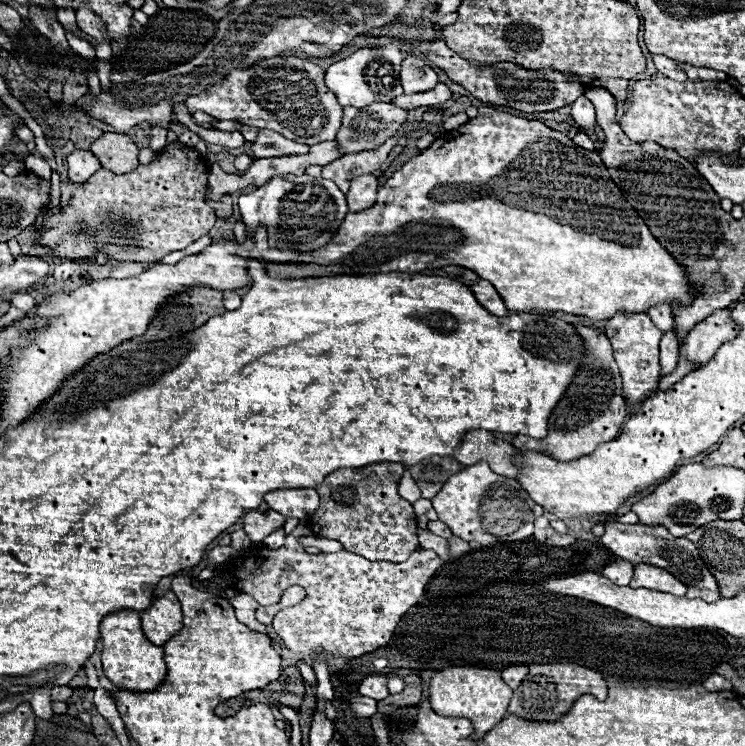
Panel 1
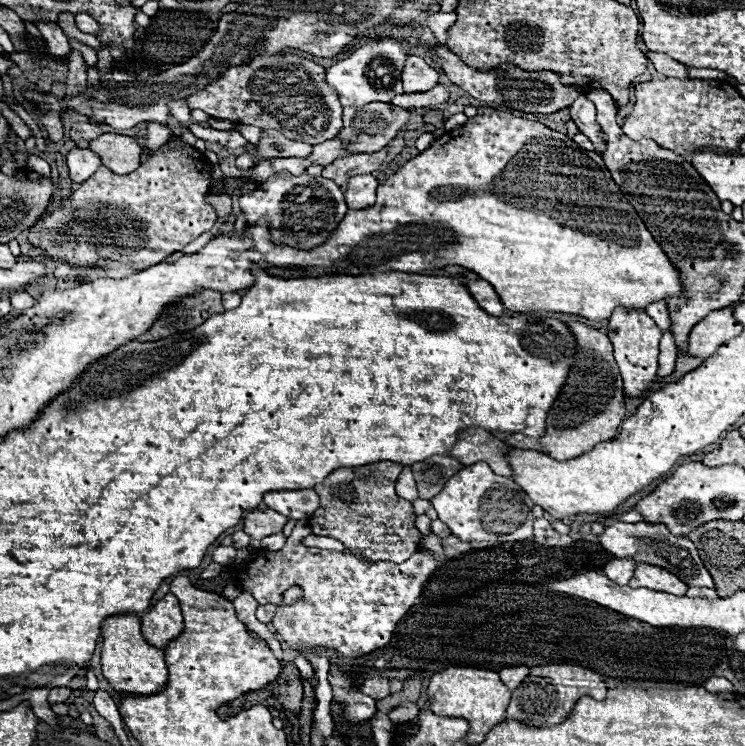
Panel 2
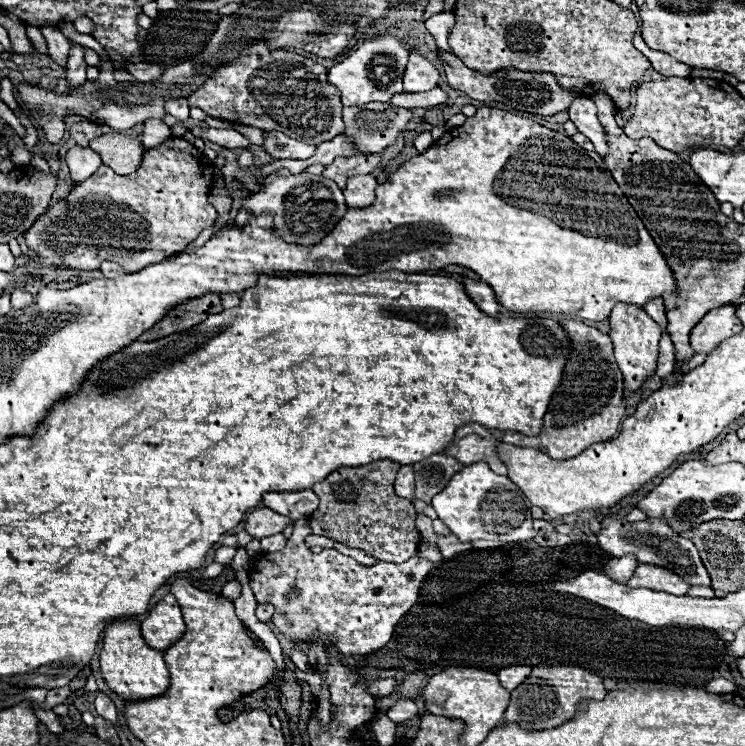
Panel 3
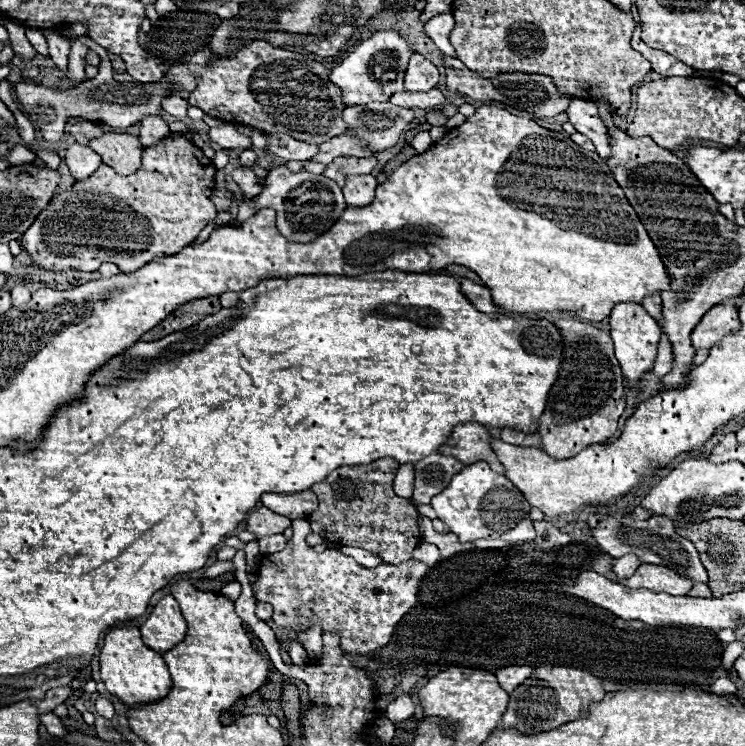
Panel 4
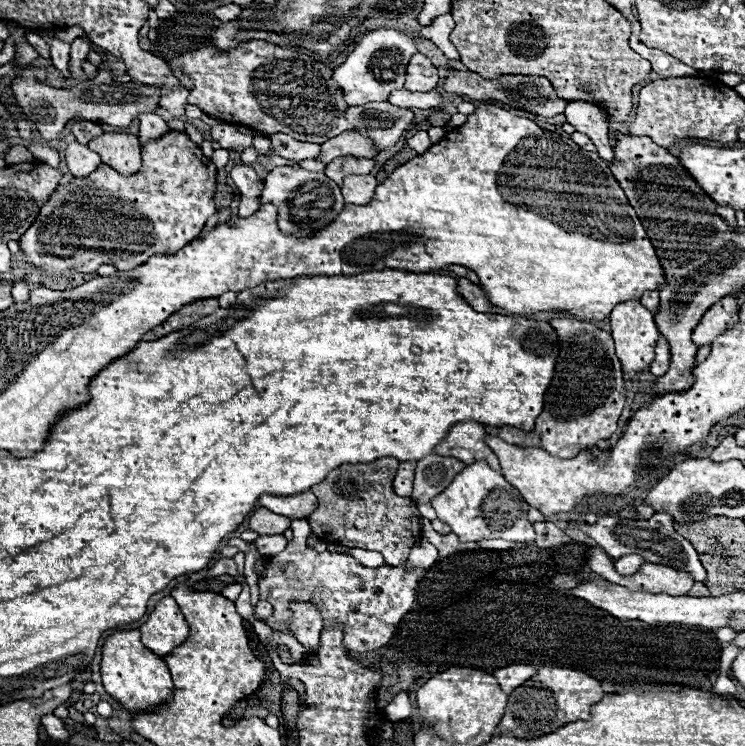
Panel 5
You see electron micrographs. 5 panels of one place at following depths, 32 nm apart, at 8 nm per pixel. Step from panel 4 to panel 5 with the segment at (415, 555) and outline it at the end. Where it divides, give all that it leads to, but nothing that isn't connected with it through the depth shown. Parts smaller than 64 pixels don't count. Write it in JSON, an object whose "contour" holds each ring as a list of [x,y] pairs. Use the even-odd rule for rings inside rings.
{"contour":[[[418,540],[412,550],[410,550],[410,556],[408,560],[404,562],[406,570],[412,570],[412,568],[430,568],[438,558],[438,550],[426,542],[426,540]]]}

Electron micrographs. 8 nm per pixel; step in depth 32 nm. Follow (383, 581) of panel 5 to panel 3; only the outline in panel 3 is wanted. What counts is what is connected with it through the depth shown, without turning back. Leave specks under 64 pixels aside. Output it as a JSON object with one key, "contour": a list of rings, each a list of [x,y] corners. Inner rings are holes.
{"contour":[[[306,520],[294,522],[294,534],[286,548],[274,554],[260,552],[250,570],[250,586],[256,600],[276,608],[272,622],[278,632],[294,644],[306,642],[312,632],[318,632],[320,640],[332,636],[336,638],[340,652],[350,656],[370,654],[386,646],[394,626],[416,604],[418,590],[434,564],[414,556],[402,564],[378,562],[376,566],[362,566],[338,550],[322,550],[320,554],[310,552],[304,544],[308,534],[310,526]],[[294,588],[298,594],[288,598]]]}

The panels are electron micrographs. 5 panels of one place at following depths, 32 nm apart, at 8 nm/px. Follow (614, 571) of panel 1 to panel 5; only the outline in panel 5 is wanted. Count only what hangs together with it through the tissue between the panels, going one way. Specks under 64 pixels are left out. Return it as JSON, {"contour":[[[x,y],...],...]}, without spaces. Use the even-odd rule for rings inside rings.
{"contour":[[[626,554],[626,556],[622,556],[622,558],[618,558],[618,560],[614,562],[618,574],[622,574],[622,576],[636,574],[642,564],[644,564],[644,558],[638,556],[638,554]]]}

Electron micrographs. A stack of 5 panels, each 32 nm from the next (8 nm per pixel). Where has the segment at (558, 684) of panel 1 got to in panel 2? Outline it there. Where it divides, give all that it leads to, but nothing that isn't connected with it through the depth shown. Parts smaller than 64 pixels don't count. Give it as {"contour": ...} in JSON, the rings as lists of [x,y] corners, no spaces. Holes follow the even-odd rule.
{"contour":[[[554,664],[554,666],[534,666],[530,676],[512,692],[512,702],[506,710],[508,720],[518,720],[524,726],[556,726],[568,718],[582,696],[590,696],[594,700],[606,698],[606,686],[596,672],[590,672],[572,664]]]}

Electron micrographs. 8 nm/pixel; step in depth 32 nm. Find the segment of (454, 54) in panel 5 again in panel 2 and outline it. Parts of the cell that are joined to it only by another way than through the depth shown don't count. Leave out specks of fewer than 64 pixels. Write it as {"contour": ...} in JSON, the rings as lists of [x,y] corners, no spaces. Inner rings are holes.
{"contour":[[[438,12],[438,14],[428,16],[428,28],[432,30],[432,34],[436,36],[437,42],[442,44],[442,46],[444,46],[444,40],[446,40],[446,32],[448,32],[448,28],[450,28],[455,22],[456,14],[454,14],[454,12],[448,12],[448,14]]]}

